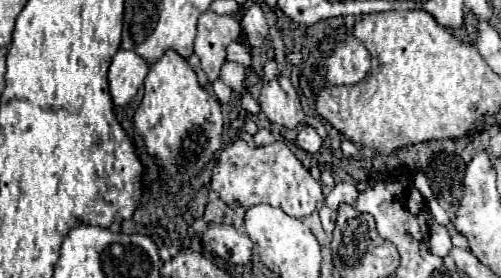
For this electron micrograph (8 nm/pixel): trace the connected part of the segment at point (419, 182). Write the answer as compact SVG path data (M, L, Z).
M414 173L412 175L412 183L422 193L427 202L434 199L434 194L429 186L428 180L422 173Z

